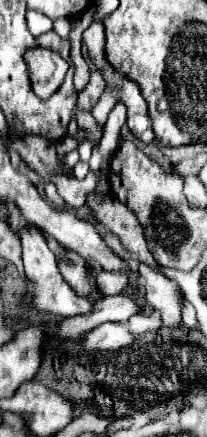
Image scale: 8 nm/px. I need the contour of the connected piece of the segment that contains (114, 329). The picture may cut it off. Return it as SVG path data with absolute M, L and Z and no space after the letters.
M103 323L95 331L89 331L83 335L83 345L87 349L101 349L101 351L115 351L121 347L127 347L137 337L127 329L127 325L121 323Z

